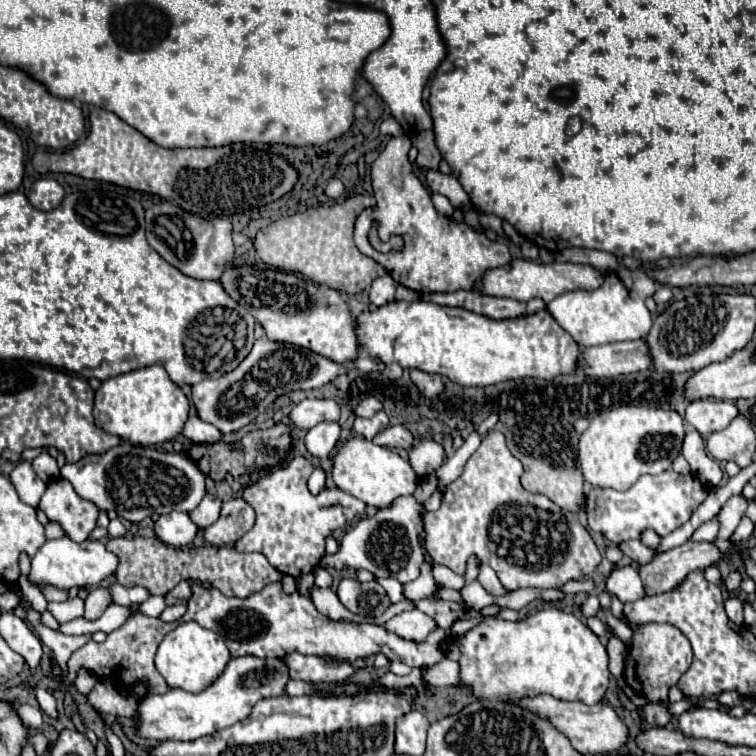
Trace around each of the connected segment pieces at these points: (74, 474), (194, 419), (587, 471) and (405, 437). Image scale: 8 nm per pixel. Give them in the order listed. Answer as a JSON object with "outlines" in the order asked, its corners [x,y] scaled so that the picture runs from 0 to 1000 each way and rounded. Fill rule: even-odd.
{"outlines":[[[[160,586],[139,602],[115,602],[112,607],[86,615],[81,631],[89,634],[104,657],[126,665],[136,676],[155,676],[157,684],[181,694],[192,684],[226,676],[255,676],[271,657],[271,628],[242,599],[218,599],[202,591]]],[[[253,546],[242,565],[242,578],[253,586],[287,586],[292,581],[292,573],[287,565],[269,560],[258,546]]],[[[819,538],[790,549],[766,581],[766,615],[771,634],[784,644],[808,644],[829,649],[848,628],[877,626],[888,620],[890,607],[901,599],[903,554],[896,544],[861,538]]],[[[520,562],[520,565],[512,565],[509,570],[504,570],[496,581],[493,581],[499,589],[507,589],[507,591],[515,591],[515,594],[541,594],[546,589],[546,575],[530,565],[530,562]]]]}

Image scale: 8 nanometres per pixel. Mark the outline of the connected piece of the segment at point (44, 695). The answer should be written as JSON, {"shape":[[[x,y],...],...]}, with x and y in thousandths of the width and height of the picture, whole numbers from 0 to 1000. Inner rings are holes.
{"shape":[[[46,909],[46,922],[49,922],[54,938],[57,938],[65,948],[75,948],[75,930],[73,930],[73,922],[70,922],[67,917],[56,910]]]}

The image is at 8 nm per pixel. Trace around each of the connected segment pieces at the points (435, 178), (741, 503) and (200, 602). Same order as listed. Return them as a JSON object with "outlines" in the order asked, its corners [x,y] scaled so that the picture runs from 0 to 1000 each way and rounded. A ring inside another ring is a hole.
{"outlines":[[[[565,226],[565,247],[575,255],[589,258],[604,276],[612,276],[620,269],[620,258],[599,229],[589,231],[583,226]]],[[[972,655],[967,657],[951,676],[948,681],[948,689],[951,689],[951,713],[946,716],[948,724],[954,729],[962,729],[967,724],[967,716],[964,716],[964,708],[972,702],[972,697],[978,694],[980,684],[985,681],[985,673],[988,673],[988,660],[983,655]]],[[[255,771],[255,790],[247,798],[247,811],[239,821],[261,821],[263,827],[292,840],[306,861],[306,869],[335,866],[345,872],[364,872],[380,864],[396,861],[401,866],[417,869],[440,869],[446,874],[467,877],[475,869],[491,869],[507,864],[515,874],[530,874],[541,882],[567,882],[581,877],[589,869],[583,853],[597,845],[597,832],[575,829],[560,848],[538,848],[507,827],[499,824],[470,824],[459,819],[440,821],[433,813],[422,811],[411,790],[390,784],[377,784],[372,771],[356,771],[340,787],[327,792],[300,790],[284,776],[266,776]]]]}

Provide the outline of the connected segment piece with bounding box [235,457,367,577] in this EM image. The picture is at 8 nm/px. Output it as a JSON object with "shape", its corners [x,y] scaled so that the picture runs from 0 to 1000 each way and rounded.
{"shape":[[[390,604],[380,618],[356,626],[343,639],[321,649],[321,660],[340,676],[340,689],[335,700],[311,718],[313,729],[343,729],[372,758],[396,763],[409,758],[417,742],[430,734],[427,713],[433,713],[433,708],[483,679],[485,668],[478,660],[446,647],[430,647],[425,655],[414,657],[406,647],[411,623],[414,615],[403,604]]]}

